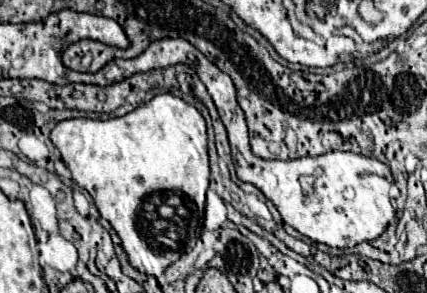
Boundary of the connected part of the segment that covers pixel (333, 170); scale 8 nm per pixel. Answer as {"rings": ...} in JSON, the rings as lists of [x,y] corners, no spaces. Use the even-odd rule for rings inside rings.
{"rings":[[[182,38],[156,40],[144,50],[142,56],[132,60],[114,60],[114,64],[122,70],[124,78],[136,72],[148,72],[174,64],[190,66],[204,82],[208,94],[212,96],[218,108],[220,120],[228,130],[232,160],[240,168],[236,170],[236,176],[242,182],[254,184],[276,206],[282,220],[296,228],[300,234],[308,236],[310,240],[332,248],[350,248],[364,240],[376,240],[394,220],[396,212],[390,202],[390,186],[394,178],[390,168],[374,158],[366,158],[354,152],[326,152],[326,156],[318,158],[272,162],[254,156],[248,144],[244,112],[236,102],[236,88],[232,84],[232,78],[218,70],[214,64],[210,64],[210,60],[206,60],[206,56],[198,52],[190,42]],[[302,180],[308,180],[308,184],[304,186]]]}

